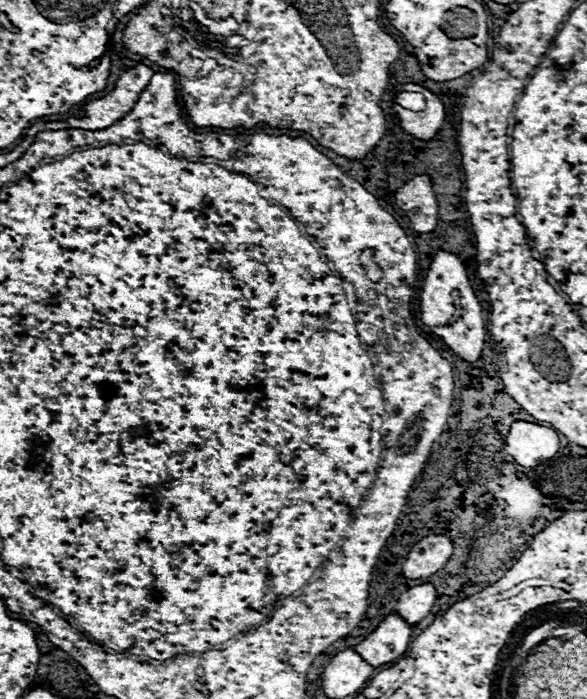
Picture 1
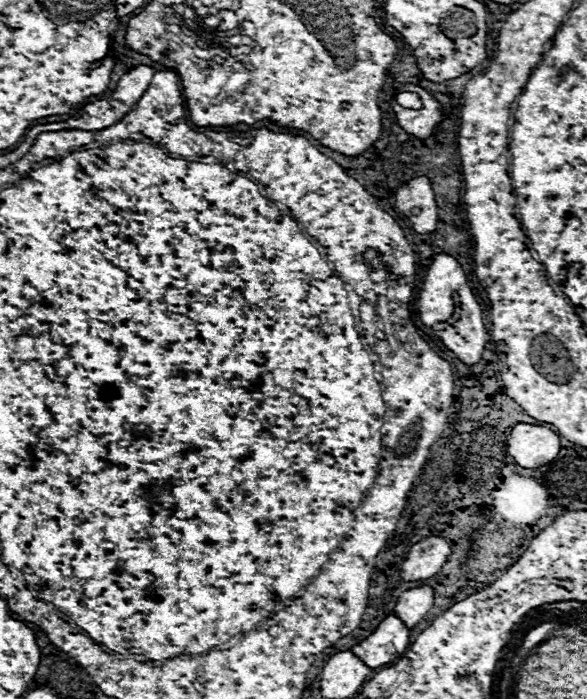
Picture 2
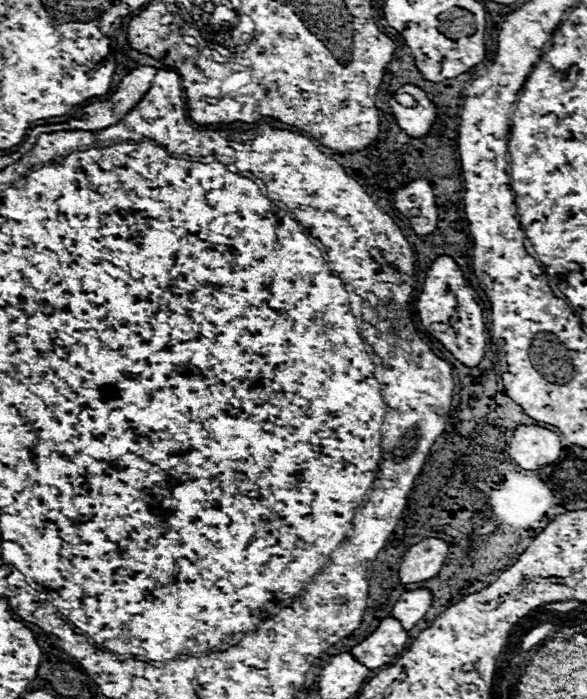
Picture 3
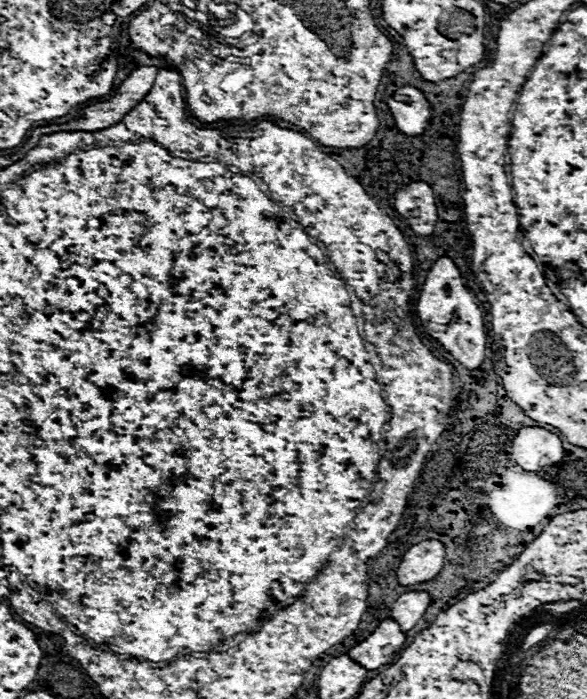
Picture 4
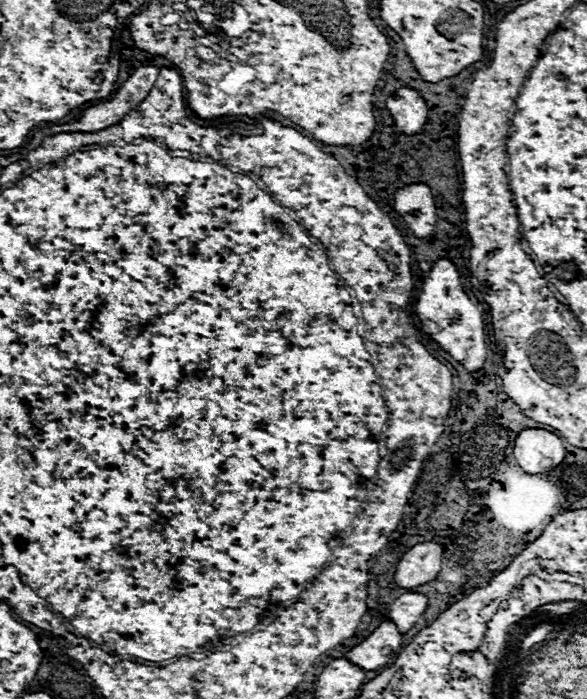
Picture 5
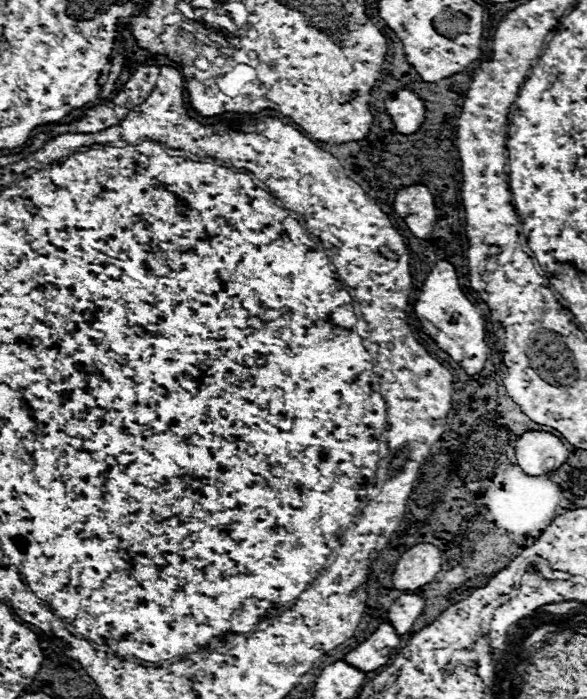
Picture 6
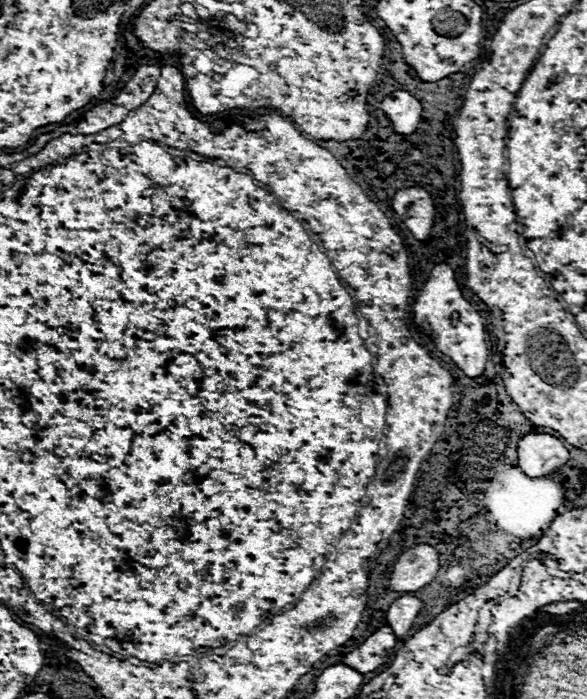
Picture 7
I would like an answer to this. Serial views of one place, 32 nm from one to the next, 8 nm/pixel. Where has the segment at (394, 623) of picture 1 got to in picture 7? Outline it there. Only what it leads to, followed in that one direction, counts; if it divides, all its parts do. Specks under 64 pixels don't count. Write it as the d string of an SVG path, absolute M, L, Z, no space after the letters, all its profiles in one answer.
M380 626L366 642L362 642L356 650L346 654L342 658L342 662L346 666L358 670L360 674L368 674L392 658L396 644L398 644L398 638L394 636L392 628Z

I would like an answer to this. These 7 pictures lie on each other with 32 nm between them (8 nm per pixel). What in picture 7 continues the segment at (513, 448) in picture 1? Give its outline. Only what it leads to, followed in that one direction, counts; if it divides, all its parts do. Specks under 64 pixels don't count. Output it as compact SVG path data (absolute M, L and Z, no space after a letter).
M530 432L518 442L518 466L530 478L556 472L562 464L568 462L568 458L570 454L564 444L550 434Z

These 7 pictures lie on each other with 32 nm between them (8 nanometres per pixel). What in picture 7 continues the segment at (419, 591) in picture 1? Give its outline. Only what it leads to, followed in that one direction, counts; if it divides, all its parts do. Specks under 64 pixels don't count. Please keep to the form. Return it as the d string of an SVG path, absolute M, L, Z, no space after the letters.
M400 596L386 612L386 624L394 630L398 638L402 638L414 624L414 618L420 614L424 602L416 596Z

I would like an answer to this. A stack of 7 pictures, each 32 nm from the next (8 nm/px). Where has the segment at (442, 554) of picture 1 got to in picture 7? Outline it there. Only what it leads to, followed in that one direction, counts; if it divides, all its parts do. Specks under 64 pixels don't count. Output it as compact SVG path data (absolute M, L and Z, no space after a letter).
M418 544L406 550L390 574L390 590L416 592L434 580L440 568L440 554L430 544Z

